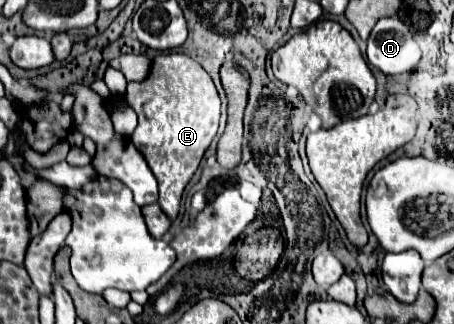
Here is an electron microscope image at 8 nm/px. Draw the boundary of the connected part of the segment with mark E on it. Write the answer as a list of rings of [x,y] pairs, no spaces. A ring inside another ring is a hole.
[[[179,52],[161,54],[153,60],[151,74],[143,82],[129,82],[127,102],[137,112],[139,124],[129,140],[145,154],[145,160],[159,182],[159,206],[175,220],[183,190],[217,134],[221,100],[211,76],[199,62]]]

